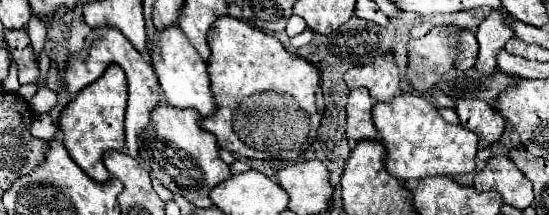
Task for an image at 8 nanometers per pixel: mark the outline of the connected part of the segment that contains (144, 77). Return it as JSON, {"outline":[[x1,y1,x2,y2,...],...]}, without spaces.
{"outline":[[100,28,100,30,92,30,90,36,86,38,84,50,78,56,70,56,68,60,68,72,64,76,64,82,68,84,68,92,76,94,82,88,86,88,88,84,96,82,108,66,118,64,128,80,128,108,126,108,126,154,130,154,132,158,138,156,138,138,142,134,142,130,150,124,150,114,154,110,154,106,158,106,162,94,160,94,160,86,158,86,158,78,154,74,152,64,138,52,134,50,134,46,130,46,130,42,114,28]]}

